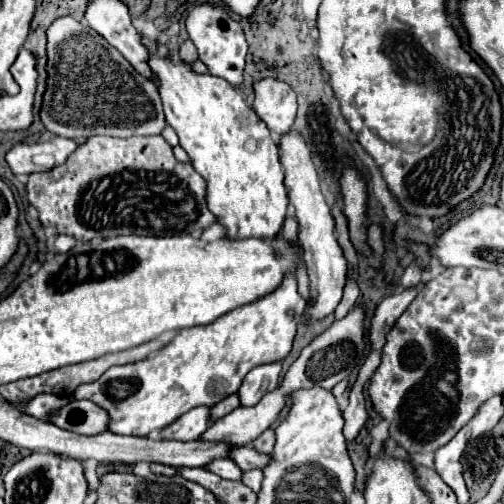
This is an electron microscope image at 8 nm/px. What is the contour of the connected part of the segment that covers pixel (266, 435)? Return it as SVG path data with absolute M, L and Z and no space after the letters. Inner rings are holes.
M273 430L263 432L259 438L255 438L255 440L251 442L251 446L253 446L257 452L263 452L263 454L269 454L271 448L273 448L273 444L275 444L275 432L273 432Z

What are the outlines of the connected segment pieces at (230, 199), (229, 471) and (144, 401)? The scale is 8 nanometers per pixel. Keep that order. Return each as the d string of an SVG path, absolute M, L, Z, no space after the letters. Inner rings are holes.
M143 38L143 44L153 54L153 60L149 60L149 64L159 78L159 92L163 100L165 120L177 132L179 144L189 154L193 168L207 182L207 206L217 218L217 224L225 228L225 238L275 240L275 236L279 236L283 228L289 200L287 200L287 190L283 186L283 168L279 160L279 150L269 128L255 112L247 112L251 108L245 104L241 90L229 86L223 78L215 78L211 74L195 74L189 64L183 64L183 62L173 64L169 58L159 56L157 44L151 40Z
M221 458L221 460L211 460L209 464L205 464L205 468L221 478L227 478L227 480L241 480L241 470L237 468L237 464L233 464L233 460L229 458Z
M287 272L281 284L275 288L275 292L269 292L267 296L261 296L255 302L239 306L223 314L221 318L213 320L211 324L179 330L177 336L157 356L131 362L131 364L123 364L123 366L111 366L99 380L91 384L81 384L75 390L73 398L91 400L99 404L103 410L107 410L111 416L111 432L131 434L131 436L149 436L153 430L161 430L169 426L171 422L175 422L179 416L183 416L195 406L201 406L201 404L215 406L219 400L227 398L229 394L235 394L245 374L253 366L283 360L291 350L295 326L305 306L307 302L297 294L297 280L293 272Z

